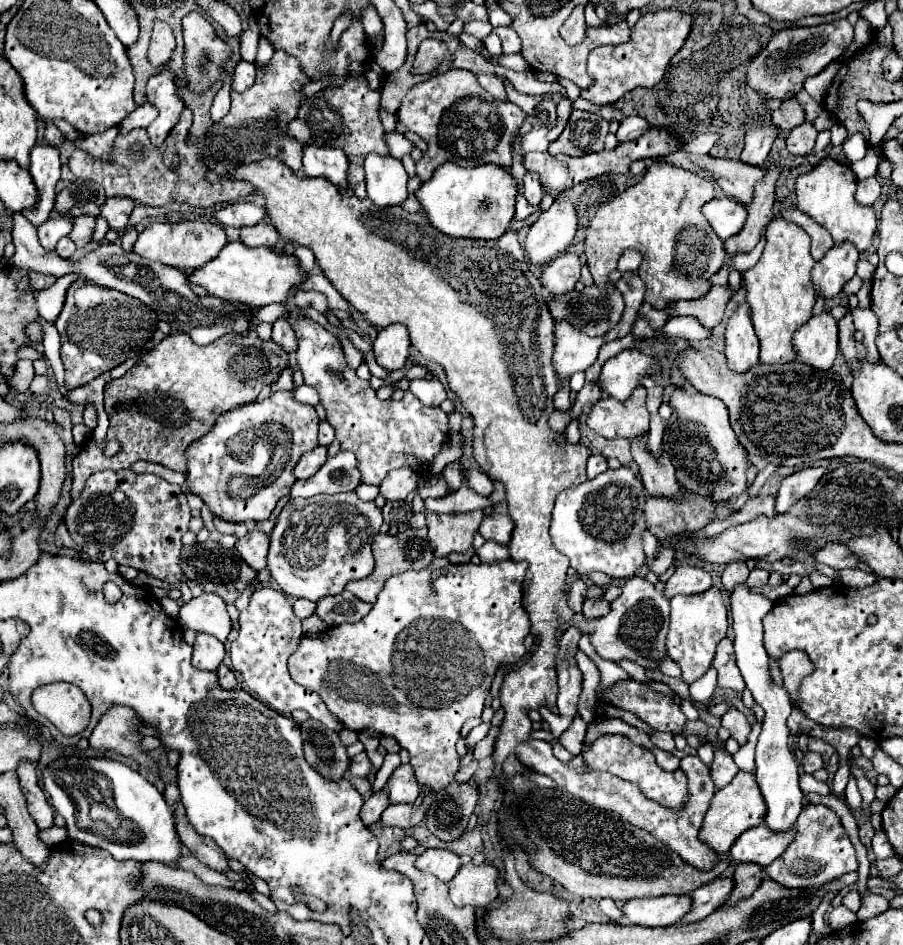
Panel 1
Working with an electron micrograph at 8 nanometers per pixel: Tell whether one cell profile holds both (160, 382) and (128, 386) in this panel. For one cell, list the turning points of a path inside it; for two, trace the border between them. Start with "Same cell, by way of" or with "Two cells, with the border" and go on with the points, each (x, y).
Same cell, by way of (144, 382)

